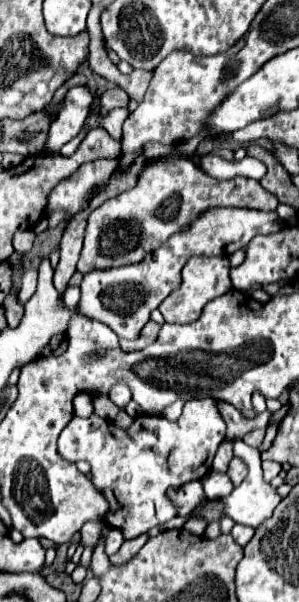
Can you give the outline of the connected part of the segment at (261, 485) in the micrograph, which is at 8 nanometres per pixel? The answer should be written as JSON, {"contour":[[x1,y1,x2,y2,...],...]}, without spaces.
{"contour":[[239,439,233,447,233,455,247,465,249,473,243,483,223,499,225,515,229,515,235,523,257,527,263,523,263,519,271,517,273,509,283,497,263,479,261,457,255,447,249,447]]}

